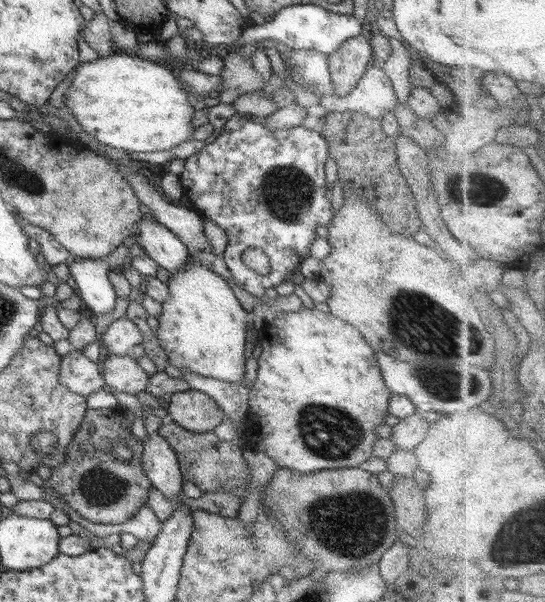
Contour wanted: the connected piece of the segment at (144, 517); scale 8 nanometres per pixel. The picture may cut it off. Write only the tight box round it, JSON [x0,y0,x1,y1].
[68,504,163,542]

